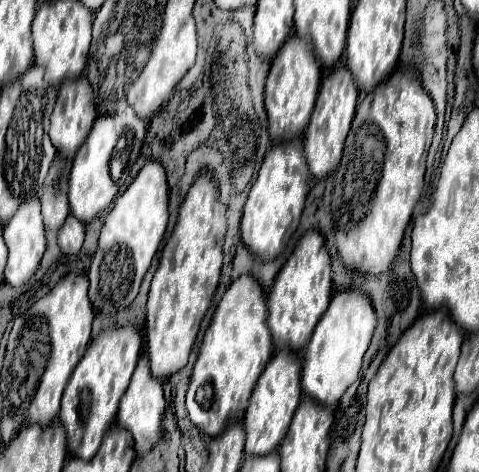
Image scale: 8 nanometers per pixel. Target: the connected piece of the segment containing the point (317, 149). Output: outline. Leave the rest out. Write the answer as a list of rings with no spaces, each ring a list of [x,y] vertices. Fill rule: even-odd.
[[[334,70],[332,76],[328,76],[322,86],[320,94],[316,100],[316,110],[312,112],[310,124],[306,128],[306,144],[304,144],[304,154],[306,162],[310,168],[310,176],[314,178],[324,178],[326,174],[334,172],[342,160],[342,150],[344,142],[356,112],[356,100],[358,100],[358,90],[352,82],[352,76],[348,70]]]

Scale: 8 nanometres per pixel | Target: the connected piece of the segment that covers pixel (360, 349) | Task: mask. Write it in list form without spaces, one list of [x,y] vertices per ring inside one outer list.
[[[356,290],[336,292],[308,342],[302,368],[302,392],[324,406],[336,406],[346,388],[360,376],[362,358],[370,346],[374,328],[376,314],[366,294]]]

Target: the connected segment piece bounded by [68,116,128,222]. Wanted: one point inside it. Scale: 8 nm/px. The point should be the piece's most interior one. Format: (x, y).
(92, 190)

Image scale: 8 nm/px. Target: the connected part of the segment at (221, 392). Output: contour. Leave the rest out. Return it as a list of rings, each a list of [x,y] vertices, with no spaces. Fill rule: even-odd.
[[[240,276],[238,280],[232,282],[232,286],[222,296],[222,300],[220,300],[220,304],[218,304],[218,308],[212,316],[212,322],[206,330],[204,342],[200,346],[200,354],[198,354],[196,364],[194,364],[190,388],[188,388],[188,394],[186,394],[186,408],[188,408],[190,420],[206,436],[222,434],[222,430],[230,422],[236,422],[242,416],[240,412],[246,410],[248,398],[250,398],[250,394],[256,386],[256,380],[260,378],[262,370],[266,368],[266,364],[272,356],[272,336],[270,336],[270,330],[268,330],[268,324],[266,324],[266,316],[268,316],[268,308],[266,308],[264,290],[252,276]],[[198,390],[204,392],[204,400],[196,400]]]

